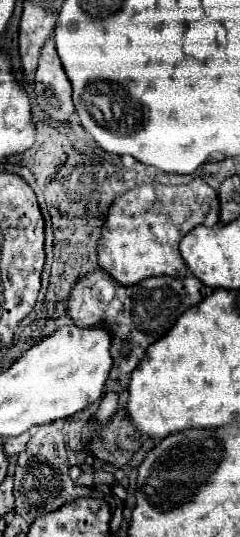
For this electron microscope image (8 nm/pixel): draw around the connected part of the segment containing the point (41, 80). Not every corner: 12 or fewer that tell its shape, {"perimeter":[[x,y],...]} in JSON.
{"perimeter":[[53,39],[41,49],[35,101],[57,121],[75,111]]}

